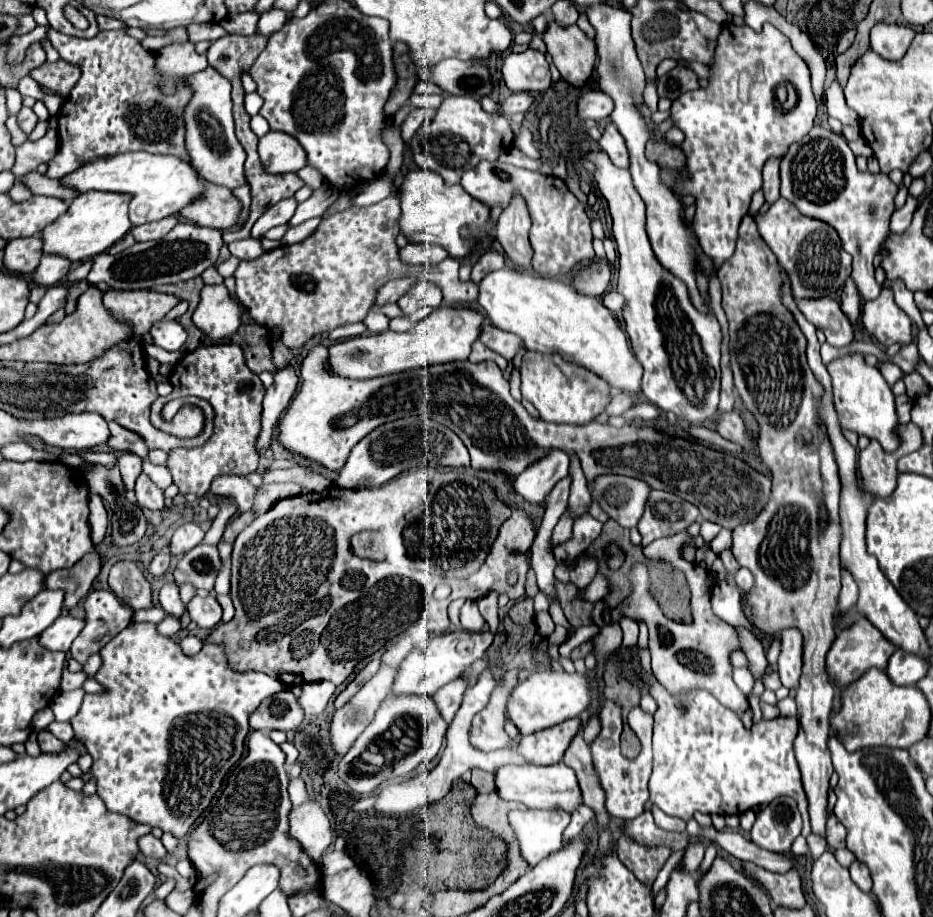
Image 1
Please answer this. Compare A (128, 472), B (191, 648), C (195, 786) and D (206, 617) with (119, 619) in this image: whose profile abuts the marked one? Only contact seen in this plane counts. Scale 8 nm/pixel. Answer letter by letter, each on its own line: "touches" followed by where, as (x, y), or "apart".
A: apart
B: apart
C: touches (113, 637)
D: apart

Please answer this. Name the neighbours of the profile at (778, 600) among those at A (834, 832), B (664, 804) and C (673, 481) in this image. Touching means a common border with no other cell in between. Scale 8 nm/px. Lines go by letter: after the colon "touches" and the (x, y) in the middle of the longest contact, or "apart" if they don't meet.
A: touches (825, 827)
B: touches (800, 775)
C: touches (761, 510)

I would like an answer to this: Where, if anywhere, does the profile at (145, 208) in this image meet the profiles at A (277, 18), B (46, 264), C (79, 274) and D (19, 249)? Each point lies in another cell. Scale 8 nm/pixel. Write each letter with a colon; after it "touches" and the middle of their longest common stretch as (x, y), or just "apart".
A: apart
B: apart
C: apart
D: apart

